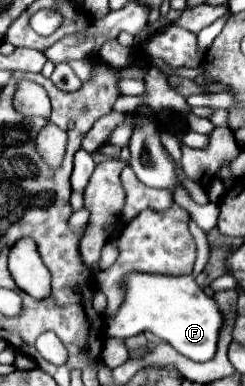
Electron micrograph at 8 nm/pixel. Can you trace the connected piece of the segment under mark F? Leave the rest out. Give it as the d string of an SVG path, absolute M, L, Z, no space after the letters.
M193 221L189 223L189 230L193 235L197 257L191 275L183 277L163 277L163 275L147 275L147 273L131 273L127 275L125 287L125 303L117 311L115 317L107 321L107 335L109 337L133 337L143 331L151 331L159 339L167 341L175 347L181 355L193 361L209 361L217 351L217 341L221 327L225 325L225 315L221 313L217 301L195 283L195 275L201 273L207 265L210 248L207 235Z

